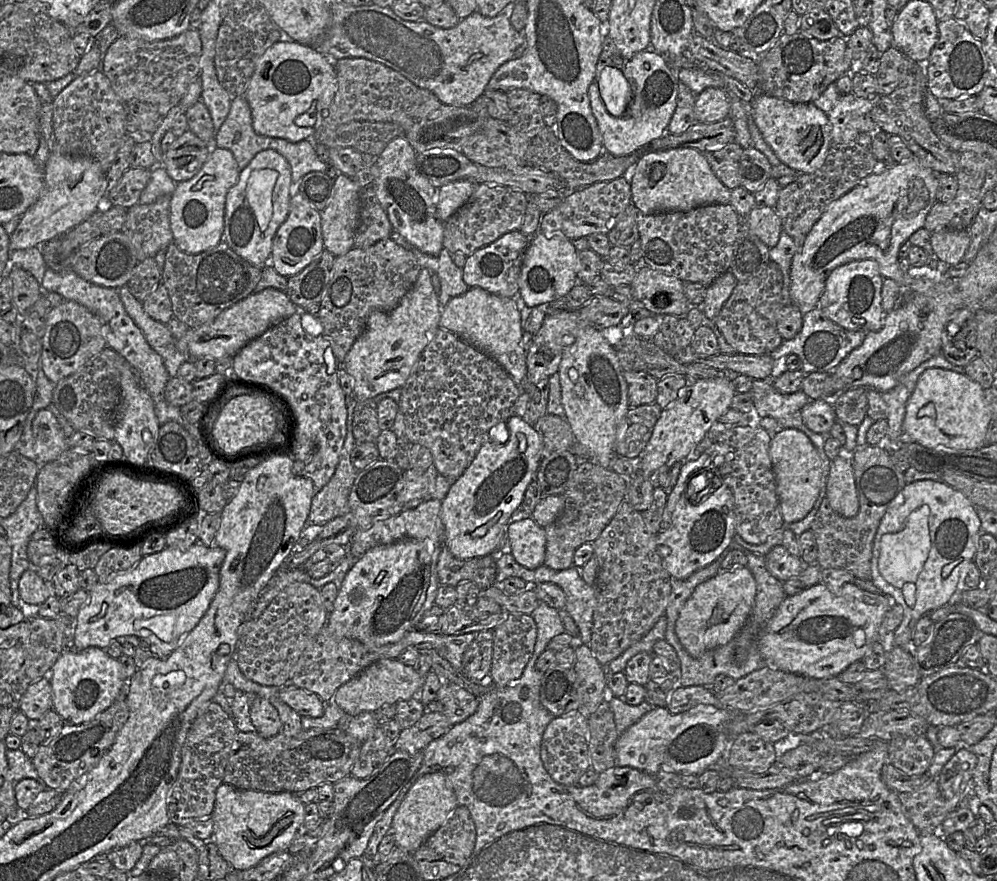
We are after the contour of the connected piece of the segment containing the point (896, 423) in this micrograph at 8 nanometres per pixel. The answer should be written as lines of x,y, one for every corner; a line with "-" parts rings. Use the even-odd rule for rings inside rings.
938,353
904,375
894,388
882,392
881,397
887,405
887,437
890,441
899,441
903,434
903,420
907,401
913,393
920,375
931,367
964,374
964,367
953,365
945,358
943,353

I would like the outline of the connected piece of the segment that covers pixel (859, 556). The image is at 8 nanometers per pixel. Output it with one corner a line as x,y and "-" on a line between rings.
882,443
877,445
864,444
857,446
851,453
852,468
859,499
859,512
853,518
845,518
835,512
828,499
825,497
813,520
810,531
813,532
817,545
817,563
821,569
833,568
844,569
856,578
871,581
871,558
874,538
886,510
892,501
902,492
907,484
904,473
894,464
891,454
883,447

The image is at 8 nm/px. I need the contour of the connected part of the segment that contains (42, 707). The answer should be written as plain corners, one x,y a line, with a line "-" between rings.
44,677
29,685
20,701
20,711
30,720
38,721
53,709
51,682

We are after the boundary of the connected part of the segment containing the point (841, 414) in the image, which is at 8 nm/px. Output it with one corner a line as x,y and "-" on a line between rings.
871,387
848,389
831,400
837,420
859,426
867,415
867,392

